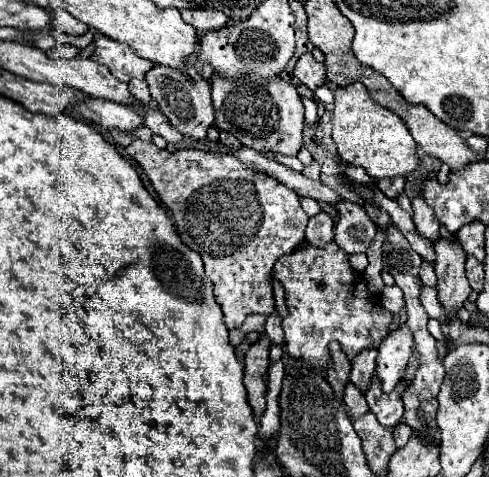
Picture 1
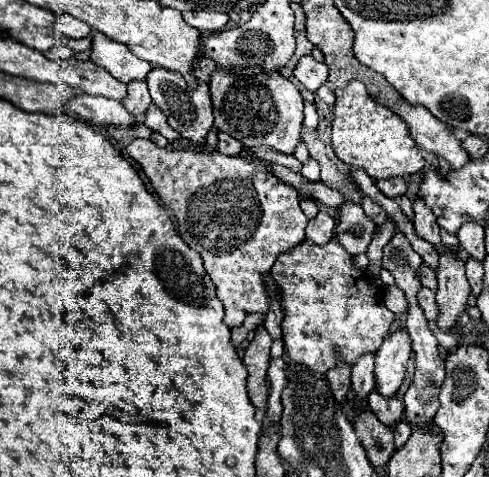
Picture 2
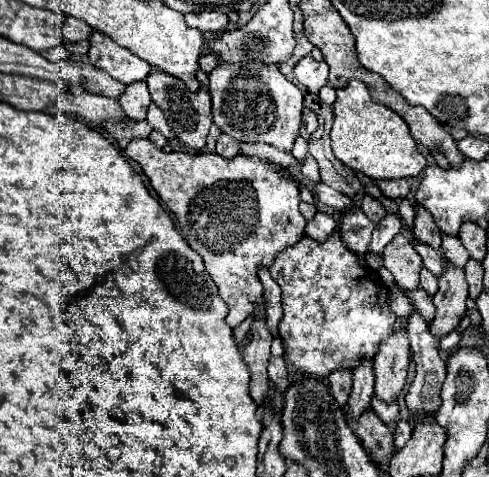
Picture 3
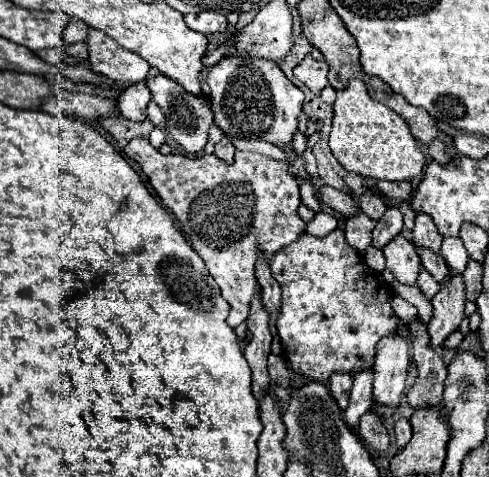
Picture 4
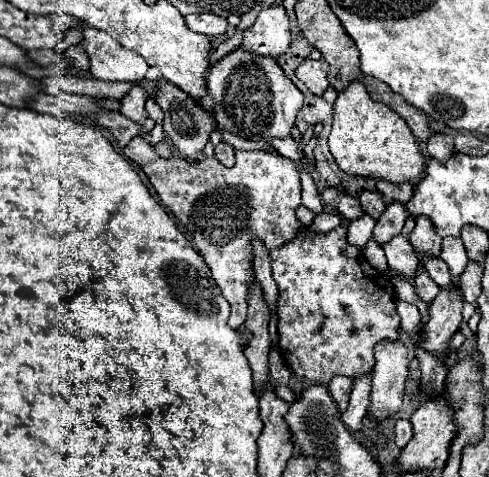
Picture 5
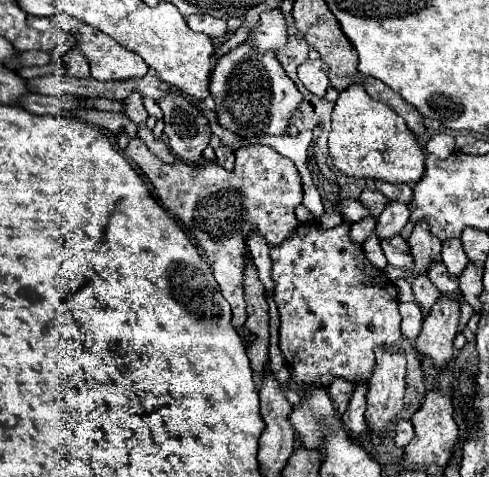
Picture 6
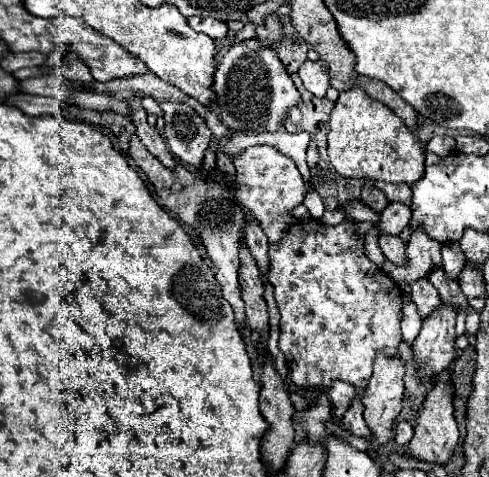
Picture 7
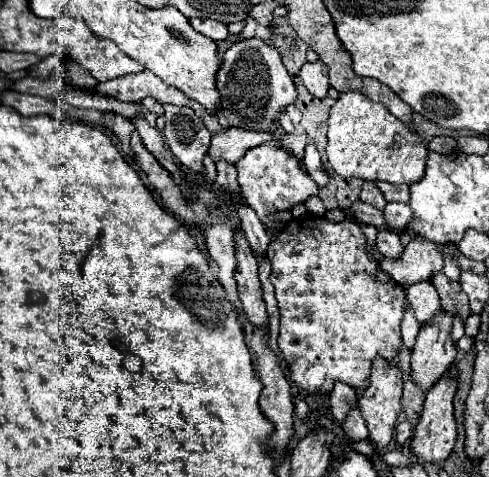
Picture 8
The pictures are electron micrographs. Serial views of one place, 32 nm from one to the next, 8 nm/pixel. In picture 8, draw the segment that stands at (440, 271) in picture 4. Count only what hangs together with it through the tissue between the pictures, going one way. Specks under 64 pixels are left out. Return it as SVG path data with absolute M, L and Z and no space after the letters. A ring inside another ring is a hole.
M436 272L430 282L436 286L436 290L440 294L442 308L448 310L448 312L460 314L466 320L466 316L470 314L470 306L468 306L468 298L464 296L460 284L452 282L450 278L446 278L444 272Z

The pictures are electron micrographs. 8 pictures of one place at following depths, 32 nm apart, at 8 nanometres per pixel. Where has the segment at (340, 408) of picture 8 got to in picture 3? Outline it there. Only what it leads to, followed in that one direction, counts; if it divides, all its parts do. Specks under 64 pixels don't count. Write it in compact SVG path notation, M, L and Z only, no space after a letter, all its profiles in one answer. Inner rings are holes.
M338 368L338 370L330 372L328 386L330 386L330 392L336 398L336 402L340 406L344 406L350 396L350 388L352 388L352 372L348 368Z

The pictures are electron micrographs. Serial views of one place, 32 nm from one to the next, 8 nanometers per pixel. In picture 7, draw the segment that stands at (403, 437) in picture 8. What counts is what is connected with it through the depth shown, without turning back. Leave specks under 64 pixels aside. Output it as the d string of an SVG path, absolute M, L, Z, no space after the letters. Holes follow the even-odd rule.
M398 422L396 424L396 436L394 436L394 440L396 440L398 446L406 446L412 440L412 436L414 436L414 428L412 428L410 422Z

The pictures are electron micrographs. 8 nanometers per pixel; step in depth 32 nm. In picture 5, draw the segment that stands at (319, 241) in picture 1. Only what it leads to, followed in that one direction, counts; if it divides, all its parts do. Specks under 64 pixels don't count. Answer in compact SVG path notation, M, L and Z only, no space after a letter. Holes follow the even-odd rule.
M322 212L322 214L318 214L318 216L314 216L314 222L308 226L312 232L316 232L316 234L326 234L326 232L330 232L330 230L334 230L336 226L340 226L340 216L336 216L336 214L326 214L326 212Z

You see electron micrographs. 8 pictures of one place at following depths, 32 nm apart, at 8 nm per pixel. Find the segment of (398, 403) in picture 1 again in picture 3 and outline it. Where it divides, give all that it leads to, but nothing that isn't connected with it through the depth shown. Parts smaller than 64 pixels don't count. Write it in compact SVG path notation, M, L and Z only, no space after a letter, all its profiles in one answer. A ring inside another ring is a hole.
M378 396L372 398L370 408L378 414L378 418L380 418L384 424L390 424L390 422L396 420L398 414L400 414L400 406L398 406L398 402L384 402L384 400L380 400Z

